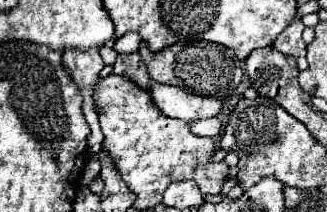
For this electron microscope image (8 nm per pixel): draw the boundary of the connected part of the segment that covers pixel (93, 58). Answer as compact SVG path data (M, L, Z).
M70 48L64 52L62 56L64 66L68 68L70 76L74 78L76 86L80 88L82 96L88 94L88 84L94 78L92 72L100 72L102 68L102 58L98 54L98 48L88 48L88 50L78 50L78 48Z

